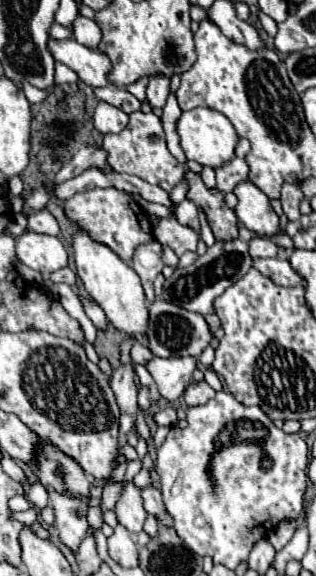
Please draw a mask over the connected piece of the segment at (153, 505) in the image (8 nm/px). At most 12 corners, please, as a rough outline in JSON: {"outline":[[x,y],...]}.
{"outline":[[148,484],[140,490],[144,508],[164,524],[172,518],[164,510],[160,490]]}

